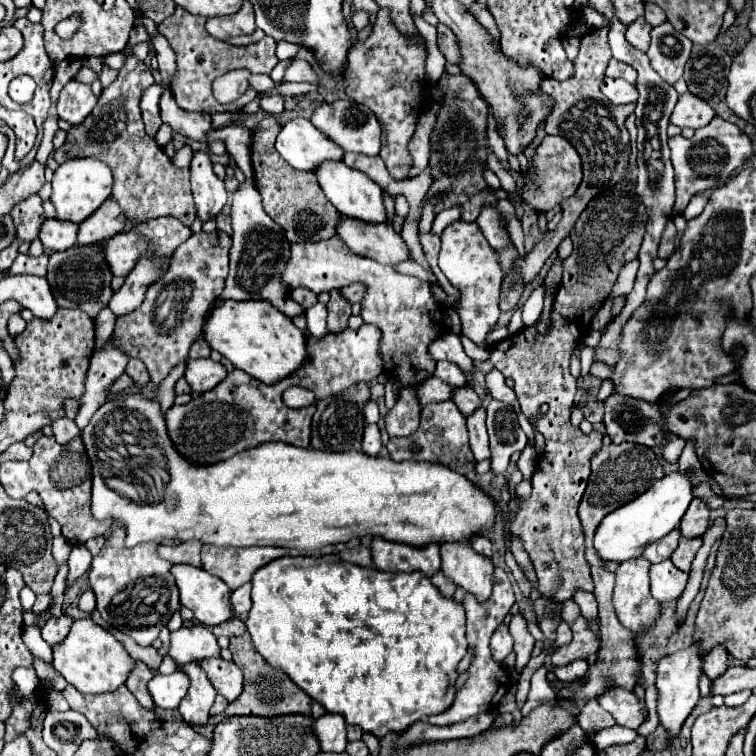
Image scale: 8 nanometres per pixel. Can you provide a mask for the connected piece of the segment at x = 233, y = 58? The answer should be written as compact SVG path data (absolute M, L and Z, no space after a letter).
M177 8L173 16L169 16L167 20L163 20L159 24L159 32L167 36L171 48L175 50L175 56L177 56L177 72L175 72L175 78L171 82L171 92L173 92L177 104L183 110L189 110L189 112L199 112L201 110L205 114L217 114L217 112L238 111L245 104L255 99L258 94L257 91L249 88L237 101L226 105L219 104L213 98L213 92L211 92L213 80L217 76L221 76L225 72L231 72L231 70L237 70L237 68L245 68L251 74L269 74L279 62L279 58L275 56L277 42L273 38L265 36L263 40L253 42L249 46L231 46L227 42L221 42L221 40L213 38L205 30L205 22L207 22L205 18L187 14L185 10Z

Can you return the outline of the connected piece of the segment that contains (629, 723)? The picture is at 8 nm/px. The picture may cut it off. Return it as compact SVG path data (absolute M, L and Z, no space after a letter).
M623 688L607 690L599 698L599 704L607 712L613 714L613 718L617 720L619 726L625 726L625 728L637 730L645 722L645 718L647 718L647 710L643 708L643 704L635 696L635 692L627 692Z

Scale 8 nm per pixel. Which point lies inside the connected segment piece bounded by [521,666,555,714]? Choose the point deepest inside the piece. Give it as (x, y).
(540, 693)

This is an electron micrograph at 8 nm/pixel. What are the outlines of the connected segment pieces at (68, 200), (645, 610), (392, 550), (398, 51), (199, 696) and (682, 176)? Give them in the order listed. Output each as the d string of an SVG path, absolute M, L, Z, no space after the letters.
M93 158L67 160L53 174L51 202L57 210L57 218L81 224L111 196L111 188L113 188L113 176L111 176L109 166L105 166L103 162L93 160Z
M635 558L619 564L615 572L613 608L619 622L631 632L653 628L661 616L661 602L649 592L649 568L649 560Z
M373 538L371 558L377 570L423 572L427 578L431 578L441 570L439 546L435 544L429 544L427 548L413 548L407 544Z
M379 10L373 32L365 42L357 42L349 52L349 64L345 74L345 92L357 104L367 106L383 128L381 158L393 178L407 178L411 156L407 142L411 140L419 108L423 108L423 84L425 82L425 44L417 38L403 36L391 22L389 10Z
M197 662L179 666L179 670L185 670L185 674L191 680L187 696L179 704L179 714L185 724L189 726L205 726L209 720L209 708L215 700L215 688L209 684L205 672L199 668Z
M715 116L713 122L707 124L705 128L695 130L693 138L683 138L683 136L669 138L669 148L671 148L671 162L675 168L675 186L677 186L675 212L677 214L683 214L683 210L687 208L689 200L695 194L703 194L711 188L723 186L729 180L729 176L739 166L745 164L749 156L755 156L753 144L747 138L747 134L739 130L735 124L725 122L719 116Z

